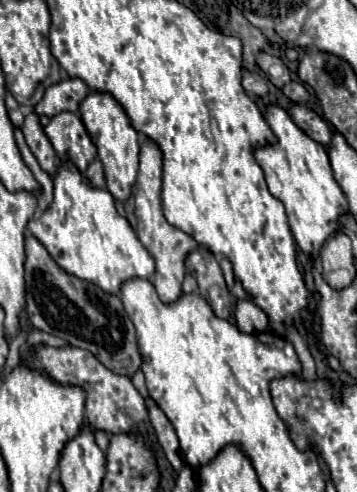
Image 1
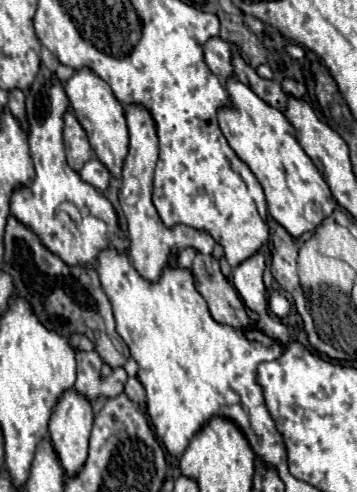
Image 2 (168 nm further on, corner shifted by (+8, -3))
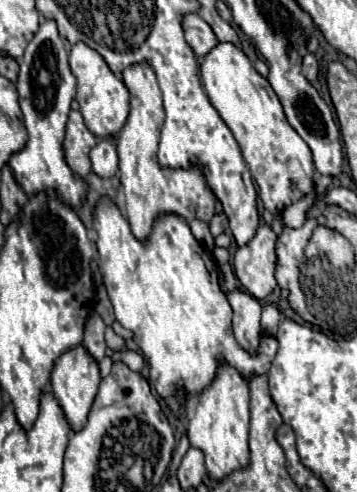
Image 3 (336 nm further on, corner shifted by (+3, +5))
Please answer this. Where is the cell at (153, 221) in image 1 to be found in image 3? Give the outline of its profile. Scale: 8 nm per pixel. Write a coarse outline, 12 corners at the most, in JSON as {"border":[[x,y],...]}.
{"border":[[149,62],[123,70],[131,92],[115,134],[127,218],[143,240],[157,214],[209,222],[199,164],[161,168],[161,90]]}

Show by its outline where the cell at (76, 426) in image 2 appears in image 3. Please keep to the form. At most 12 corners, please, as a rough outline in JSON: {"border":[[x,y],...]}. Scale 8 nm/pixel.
{"border":[[83,344],[63,352],[51,390],[73,428],[97,394],[99,364]]}

